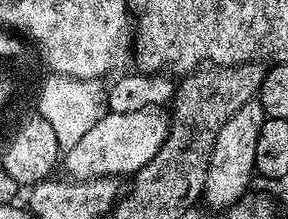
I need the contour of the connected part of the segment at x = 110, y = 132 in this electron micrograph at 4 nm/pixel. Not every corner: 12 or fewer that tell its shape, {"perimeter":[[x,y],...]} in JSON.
{"perimeter":[[105,111],[63,153],[73,180],[131,178],[162,148],[169,117]]}

